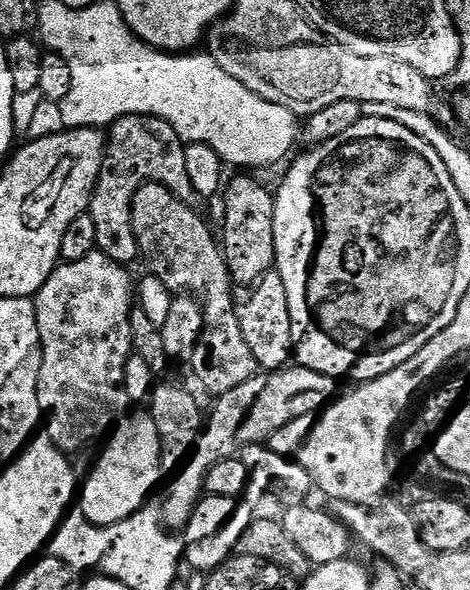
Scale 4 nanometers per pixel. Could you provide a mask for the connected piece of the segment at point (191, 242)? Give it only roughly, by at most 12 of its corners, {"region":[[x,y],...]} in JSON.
{"region":[[159,181],[131,203],[148,272],[200,300],[191,368],[221,397],[257,376],[218,238]]}

